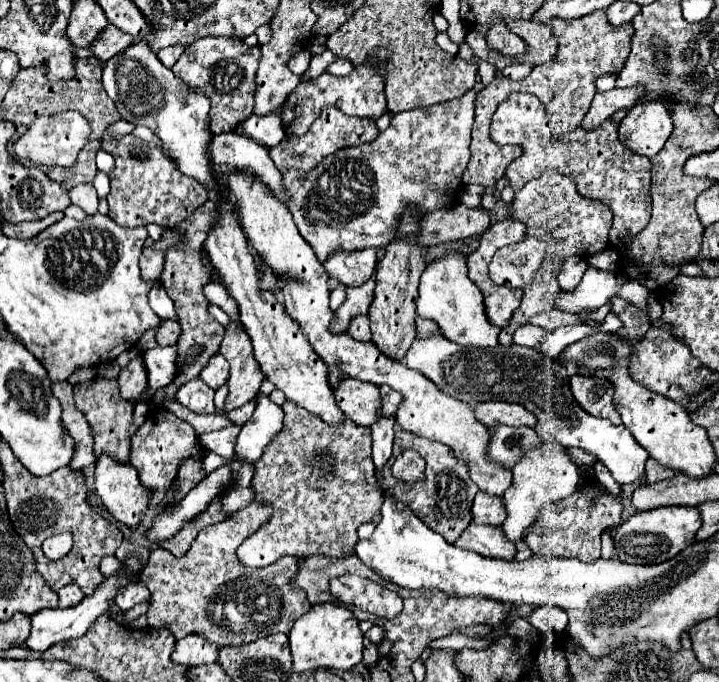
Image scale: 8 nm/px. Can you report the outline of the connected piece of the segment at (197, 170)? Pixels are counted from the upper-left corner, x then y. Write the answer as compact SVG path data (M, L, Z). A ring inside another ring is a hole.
M145 39L129 45L125 51L111 57L111 61L103 65L101 81L123 119L155 131L163 139L163 145L169 149L169 157L185 175L197 179L207 189L217 191L217 183L211 173L211 161L207 157L207 141L211 139L211 131L207 129L207 113L211 105L209 97L191 93L183 85L183 81L179 81L171 73L171 69L167 69L157 59L157 53L151 51Z

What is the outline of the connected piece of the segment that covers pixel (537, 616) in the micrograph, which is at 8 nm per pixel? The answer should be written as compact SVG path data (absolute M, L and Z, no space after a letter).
M553 605L537 607L525 619L543 636L548 636L552 633L559 635L564 632L568 624L567 613L563 609L559 609L559 607L553 607Z

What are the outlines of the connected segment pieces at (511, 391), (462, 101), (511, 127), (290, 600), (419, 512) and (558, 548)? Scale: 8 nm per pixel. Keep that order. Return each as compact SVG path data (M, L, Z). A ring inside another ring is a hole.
M433 335L425 341L413 341L405 359L407 367L421 371L443 393L465 401L511 401L523 403L539 421L537 433L545 441L557 441L563 447L581 447L595 455L613 475L619 485L635 483L645 475L647 451L631 437L623 425L613 425L607 419L593 417L573 399L569 377L559 361L549 359L543 351L519 345L495 347L461 347L443 335Z
M467 91L463 97L447 103L403 111L393 115L391 125L371 143L359 147L347 147L339 153L327 155L305 181L299 181L295 173L283 173L283 185L291 193L289 211L293 213L295 225L303 239L313 247L317 259L323 263L335 249L359 251L367 247L387 247L399 229L399 221L407 207L415 207L421 217L429 211L451 205L457 191L463 187L461 173L469 163L469 141L473 127L473 101L475 93Z
M513 93L507 101L499 105L491 123L492 141L517 143L523 147L523 155L517 157L507 167L507 185L501 191L503 201L513 201L515 193L535 177L541 177L545 171L559 171L575 181L577 191L589 199L599 199L613 211L613 227L609 231L609 247L619 253L619 259L625 267L633 267L633 259L625 249L625 241L635 237L641 229L647 227L651 217L651 195L649 195L649 171L651 161L623 149L617 137L617 123L603 121L599 129L583 131L575 129L559 139L549 137L547 117L541 101L531 93Z
M251 503L235 515L199 531L183 557L175 557L167 549L155 549L155 553L149 555L147 569L143 569L143 577L139 577L151 591L149 611L145 615L149 627L167 629L175 639L197 633L225 647L249 643L273 633L289 633L293 623L311 609L307 595L289 585L291 575L299 569L297 557L281 557L265 569L247 569L239 565L235 555L245 537L271 517L271 507Z
M403 429L397 431L395 445L393 445L393 457L383 465L377 481L379 481L379 487L383 491L387 491L393 499L409 505L411 511L417 517L421 517L421 521L425 525L429 525L433 531L443 535L449 543L453 543L471 523L471 501L473 501L475 493L479 491L479 487L471 481L467 463L463 459L457 459L453 449L443 445L443 443L435 443L431 439L413 435L413 433L403 431ZM405 449L415 449L427 461L427 477L423 483L401 483L401 481L389 477L389 467L393 465L395 455L399 455Z
M589 483L583 485L579 491L575 491L569 499L553 505L553 509L545 509L537 521L537 525L533 525L529 529L529 537L527 537L527 545L533 553L537 555L545 555L545 557L575 557L579 561L595 561L595 557L599 557L601 553L601 533L603 529L611 527L611 525L619 525L621 523L621 513L623 513L623 495L611 495L603 485L599 483Z

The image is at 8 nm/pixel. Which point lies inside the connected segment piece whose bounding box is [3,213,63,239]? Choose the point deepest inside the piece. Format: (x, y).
(24, 230)

